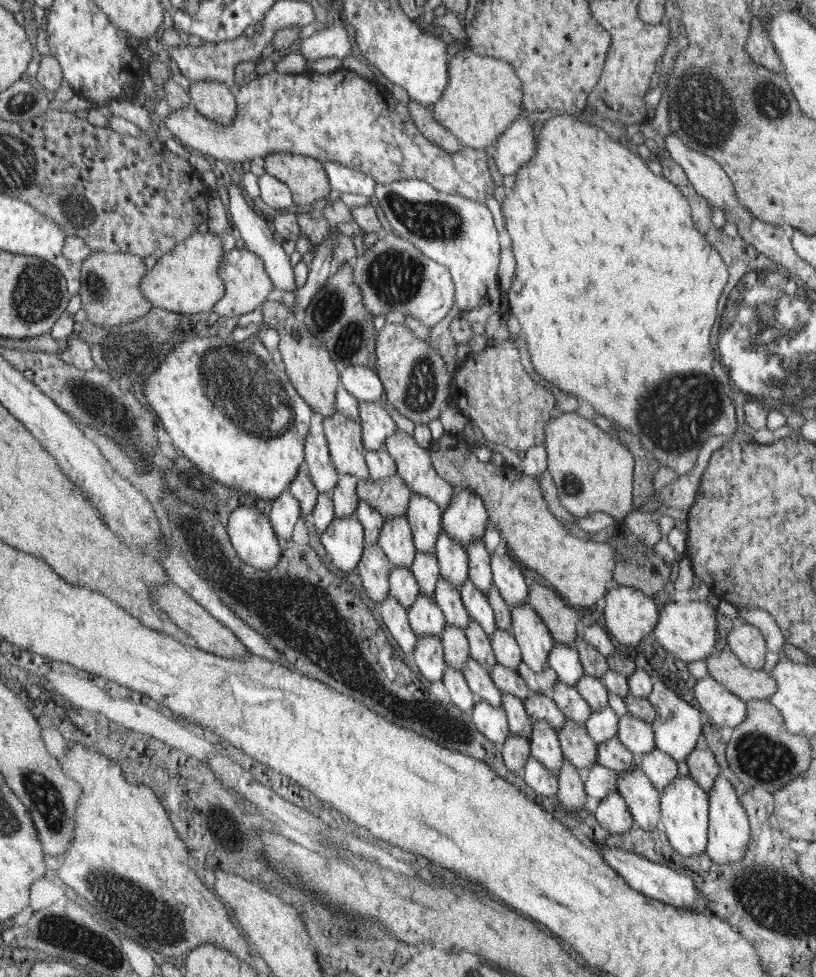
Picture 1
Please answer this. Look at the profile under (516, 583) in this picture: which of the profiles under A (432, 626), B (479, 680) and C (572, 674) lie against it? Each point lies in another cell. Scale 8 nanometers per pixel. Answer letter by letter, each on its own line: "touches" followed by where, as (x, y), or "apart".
A: apart
B: apart
C: apart

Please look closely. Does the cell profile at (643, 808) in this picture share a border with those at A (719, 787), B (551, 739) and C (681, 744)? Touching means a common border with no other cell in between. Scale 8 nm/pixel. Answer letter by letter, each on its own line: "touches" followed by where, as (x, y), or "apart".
A: apart
B: apart
C: apart

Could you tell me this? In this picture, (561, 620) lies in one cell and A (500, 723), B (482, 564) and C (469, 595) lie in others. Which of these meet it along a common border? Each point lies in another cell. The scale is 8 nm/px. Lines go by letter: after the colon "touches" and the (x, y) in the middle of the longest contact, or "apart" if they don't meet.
A: apart
B: apart
C: apart

